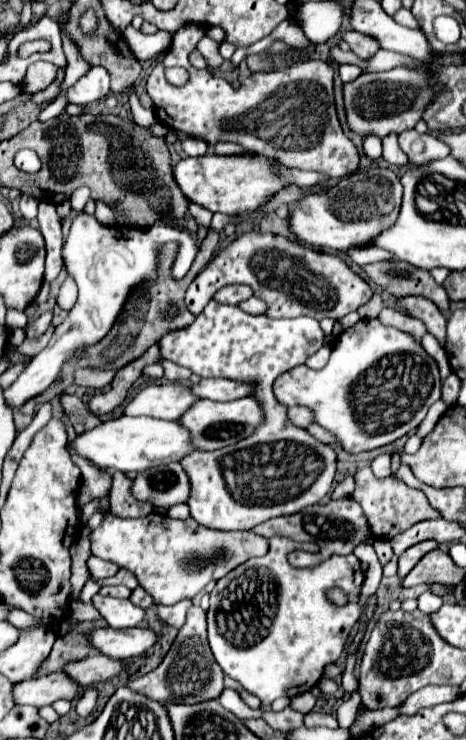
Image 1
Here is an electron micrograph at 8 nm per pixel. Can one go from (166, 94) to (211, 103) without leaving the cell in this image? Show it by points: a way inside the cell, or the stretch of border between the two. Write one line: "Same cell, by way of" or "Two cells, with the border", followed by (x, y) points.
Same cell, by way of (189, 102)

